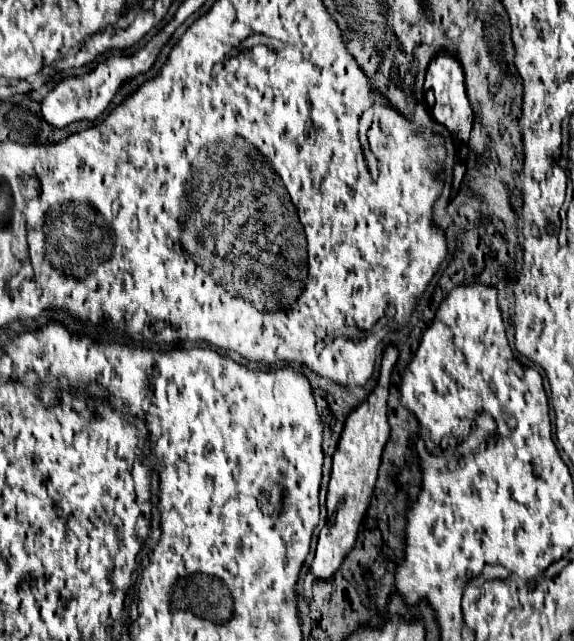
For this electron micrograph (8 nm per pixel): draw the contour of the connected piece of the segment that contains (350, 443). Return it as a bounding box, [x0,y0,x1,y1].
[312,347,398,581]

